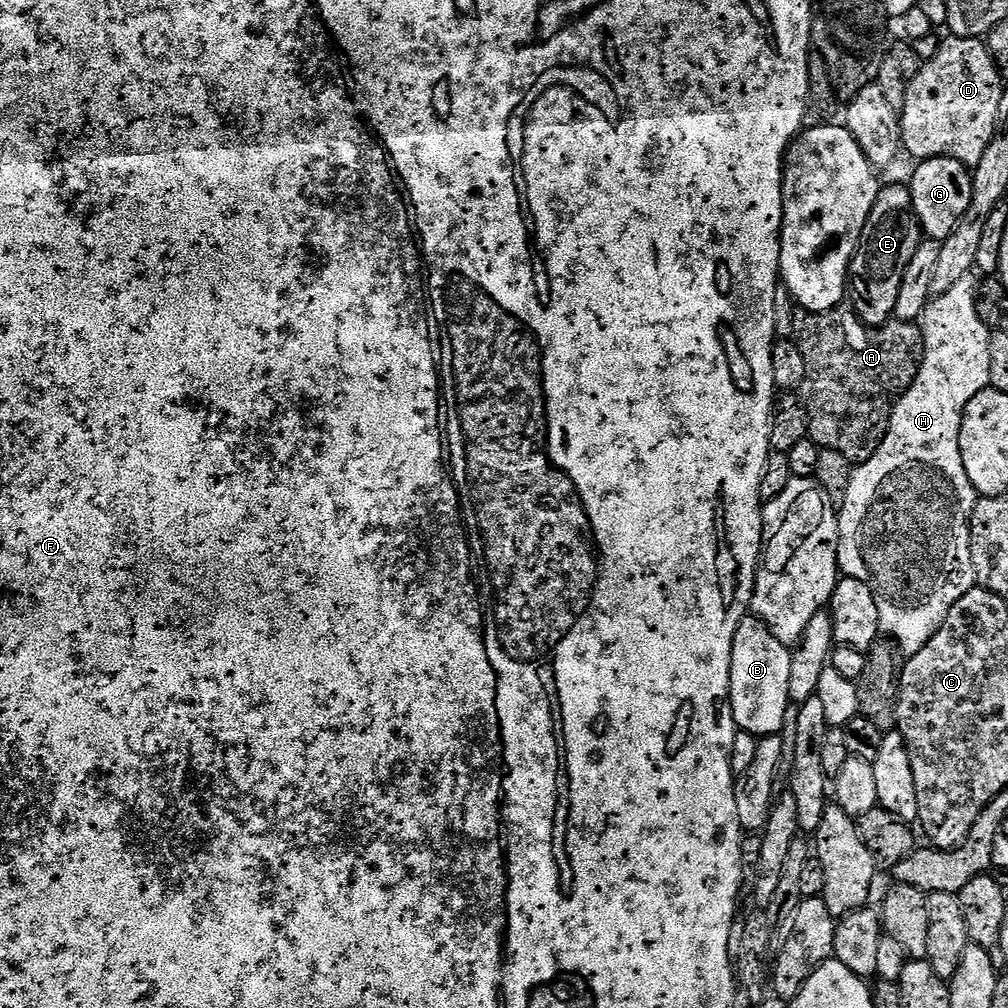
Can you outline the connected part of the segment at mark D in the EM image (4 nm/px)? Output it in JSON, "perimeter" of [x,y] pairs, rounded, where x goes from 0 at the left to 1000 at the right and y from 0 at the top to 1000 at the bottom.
{"perimeter":[[[940,38],[940,41],[938,39],[932,45],[929,55],[915,67],[917,68],[909,76],[900,80],[897,106],[891,111],[896,150],[909,155],[910,160],[928,155],[941,155],[956,164],[968,164],[988,133],[991,101],[998,93],[997,76],[988,68],[979,47],[968,38]]]}

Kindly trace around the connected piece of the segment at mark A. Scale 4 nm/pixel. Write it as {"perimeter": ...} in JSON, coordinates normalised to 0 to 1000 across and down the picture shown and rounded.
{"perimeter":[[[837,304],[821,310],[802,310],[799,314],[794,321],[794,353],[798,356],[799,377],[792,384],[792,392],[802,412],[802,437],[812,445],[822,444],[844,458],[861,456],[877,437],[881,415],[890,396],[908,379],[917,353],[914,326],[908,320],[888,315],[871,325],[862,325],[848,309]]]}

